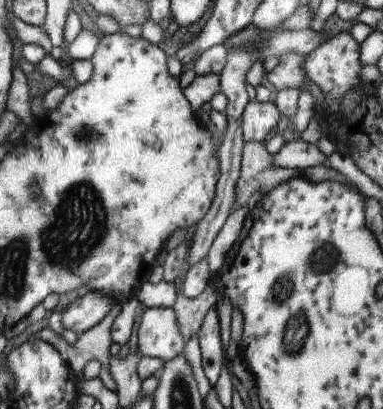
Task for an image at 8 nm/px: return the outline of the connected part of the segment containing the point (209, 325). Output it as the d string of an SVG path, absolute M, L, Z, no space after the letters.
M215 306L207 310L197 333L200 361L204 375L212 386L219 377L221 359L221 339L219 338L219 319Z

